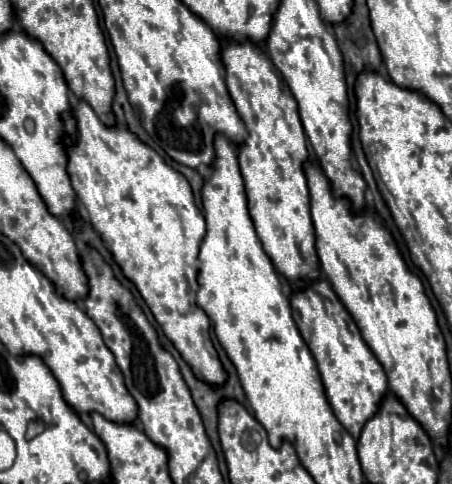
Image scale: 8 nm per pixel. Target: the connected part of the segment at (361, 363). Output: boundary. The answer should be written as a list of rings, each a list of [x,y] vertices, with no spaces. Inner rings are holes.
[[[316,280],[300,292],[292,292],[292,314],[304,342],[308,344],[318,364],[326,396],[336,418],[350,432],[350,436],[358,440],[360,428],[364,428],[364,420],[376,412],[380,396],[388,392],[388,380],[382,364],[362,340],[356,322],[326,280]]]

